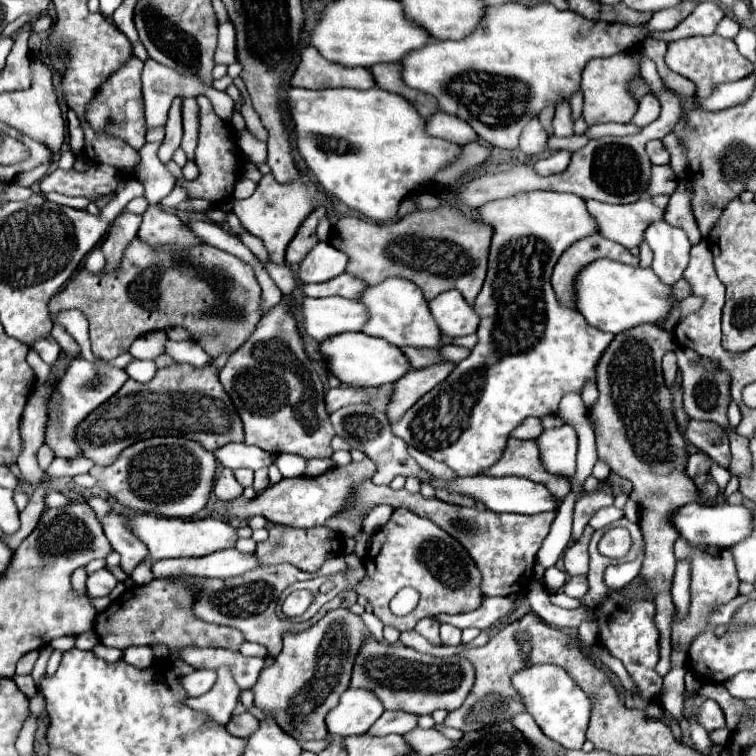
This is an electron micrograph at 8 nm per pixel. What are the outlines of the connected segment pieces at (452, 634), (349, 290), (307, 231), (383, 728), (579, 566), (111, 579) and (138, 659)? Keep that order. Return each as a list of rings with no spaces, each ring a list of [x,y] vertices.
[[[443,624],[443,626],[441,626],[441,642],[443,642],[445,646],[461,644],[461,630],[459,630],[459,628],[455,628],[455,626]]]
[[[339,274],[327,282],[321,284],[305,284],[301,286],[305,296],[345,296],[345,298],[359,298],[363,290],[367,290],[367,284],[361,278],[355,278],[353,274]]]
[[[317,208],[299,228],[299,234],[291,240],[289,248],[287,248],[287,264],[289,266],[299,266],[299,262],[303,262],[307,250],[311,250],[311,246],[315,246],[319,242],[317,234],[315,234],[315,228],[319,224],[321,218],[327,216],[327,210],[325,208]]]
[[[385,710],[379,720],[371,726],[371,734],[407,734],[417,726],[417,716],[401,710]]]
[[[587,526],[583,536],[581,536],[581,540],[565,549],[563,553],[564,569],[570,576],[585,576],[587,574],[587,570],[589,570],[587,546],[589,546],[591,534],[593,534],[593,528]]]
[[[97,570],[93,574],[87,576],[87,594],[91,598],[99,598],[99,596],[107,596],[115,586],[117,586],[117,578],[107,570]]]
[[[131,646],[125,650],[123,660],[131,666],[139,666],[139,668],[147,668],[155,662],[155,654],[151,650],[151,646]]]

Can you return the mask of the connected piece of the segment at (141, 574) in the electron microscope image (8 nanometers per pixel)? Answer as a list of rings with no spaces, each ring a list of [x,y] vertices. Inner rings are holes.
[[[145,558],[133,572],[131,572],[131,578],[135,580],[135,584],[147,584],[153,576],[151,576],[151,564],[153,560],[151,558]]]

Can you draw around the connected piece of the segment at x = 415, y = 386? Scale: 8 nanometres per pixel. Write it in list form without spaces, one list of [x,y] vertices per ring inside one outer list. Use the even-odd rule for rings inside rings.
[[[451,362],[433,364],[423,370],[411,370],[401,380],[397,380],[393,386],[391,400],[387,404],[387,418],[391,422],[397,422],[405,414],[405,410],[409,410],[423,394],[427,394],[431,388],[443,382],[453,368],[455,364]]]

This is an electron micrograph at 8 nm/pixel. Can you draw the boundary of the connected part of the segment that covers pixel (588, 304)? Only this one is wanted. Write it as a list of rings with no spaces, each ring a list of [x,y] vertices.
[[[607,258],[585,266],[575,286],[577,310],[591,326],[611,334],[619,334],[641,324],[657,324],[667,318],[673,306],[673,286],[659,282],[659,276],[653,274],[651,268],[633,268]]]

